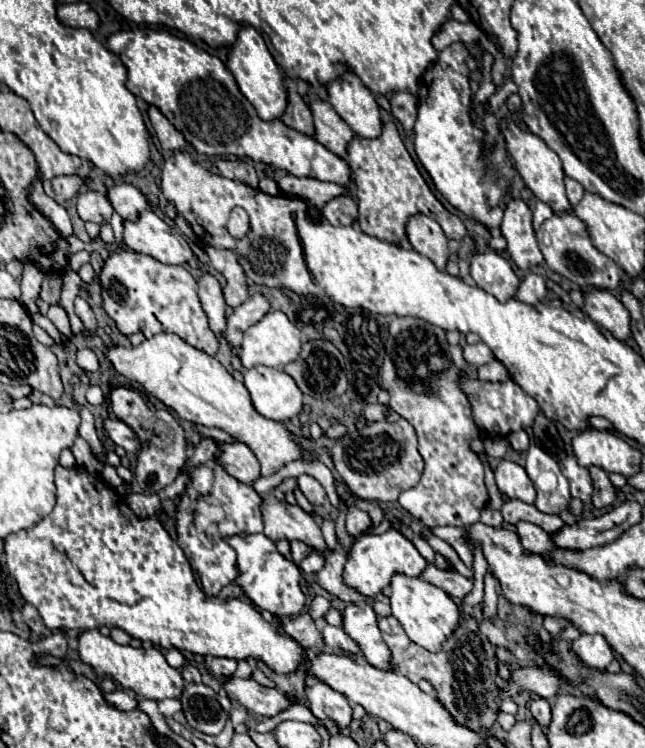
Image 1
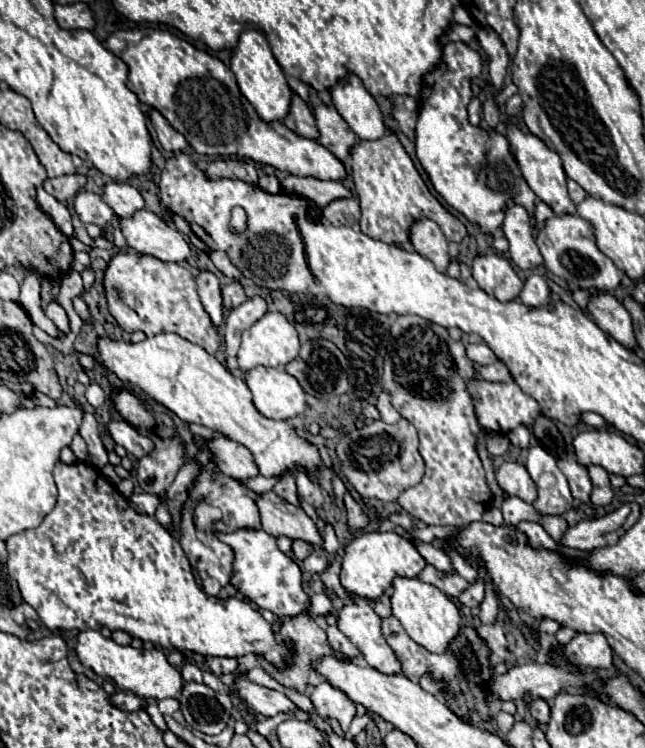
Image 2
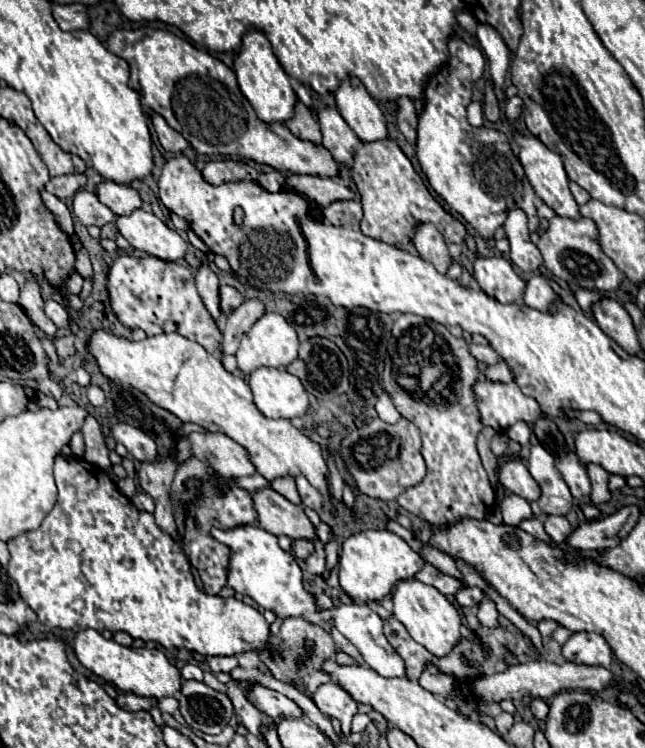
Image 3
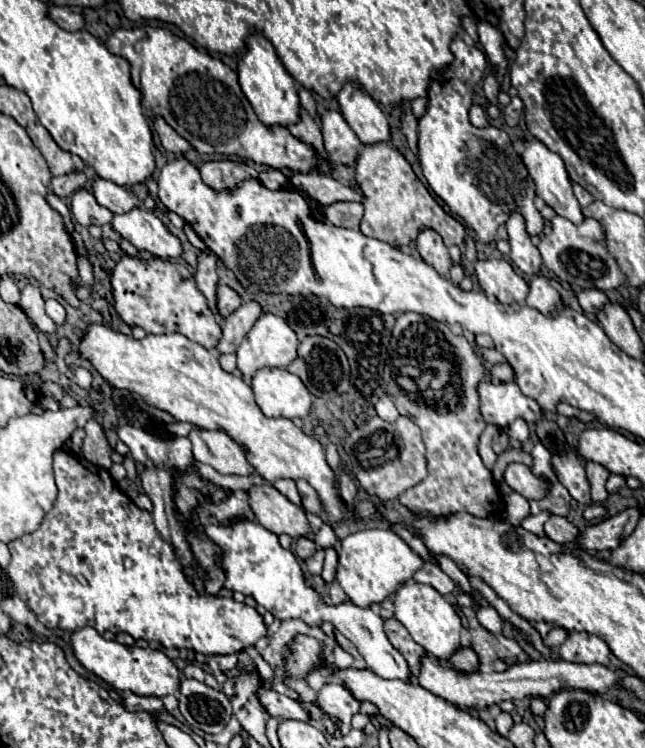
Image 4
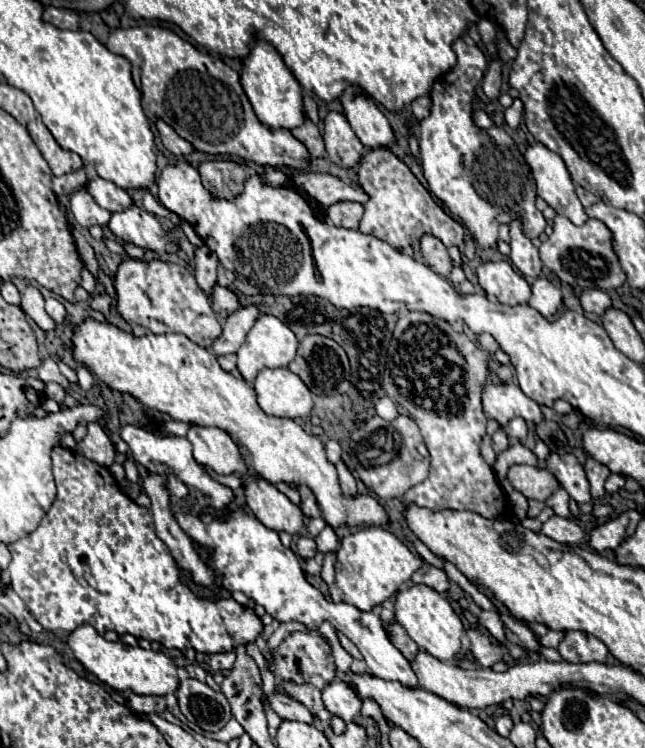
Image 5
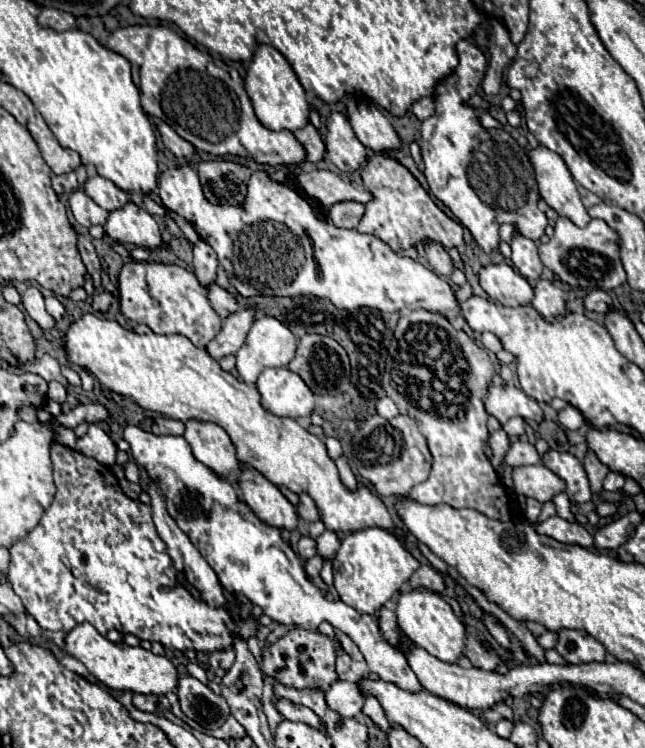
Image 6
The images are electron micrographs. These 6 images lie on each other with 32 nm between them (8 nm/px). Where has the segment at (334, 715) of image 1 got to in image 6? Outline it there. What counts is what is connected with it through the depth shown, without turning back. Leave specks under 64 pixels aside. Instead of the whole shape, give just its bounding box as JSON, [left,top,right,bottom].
[324,680,364,718]

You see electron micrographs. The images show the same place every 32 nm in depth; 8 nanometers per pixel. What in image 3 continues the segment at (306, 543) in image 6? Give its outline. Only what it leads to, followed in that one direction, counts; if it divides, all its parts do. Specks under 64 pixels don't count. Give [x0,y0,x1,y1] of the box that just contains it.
[292,540,314,560]

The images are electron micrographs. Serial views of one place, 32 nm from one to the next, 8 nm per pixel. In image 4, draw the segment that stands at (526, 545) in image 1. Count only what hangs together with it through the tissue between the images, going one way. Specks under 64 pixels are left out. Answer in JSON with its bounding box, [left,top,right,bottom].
[522,512,550,536]

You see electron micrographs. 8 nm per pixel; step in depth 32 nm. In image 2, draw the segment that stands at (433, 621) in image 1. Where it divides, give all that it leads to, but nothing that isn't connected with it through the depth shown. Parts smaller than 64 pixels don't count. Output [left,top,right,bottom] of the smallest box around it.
[392,576,460,654]

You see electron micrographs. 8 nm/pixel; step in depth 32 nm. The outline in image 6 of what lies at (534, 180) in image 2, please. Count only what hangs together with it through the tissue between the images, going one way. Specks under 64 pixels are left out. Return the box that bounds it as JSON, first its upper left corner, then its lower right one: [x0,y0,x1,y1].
[528,146,590,226]

